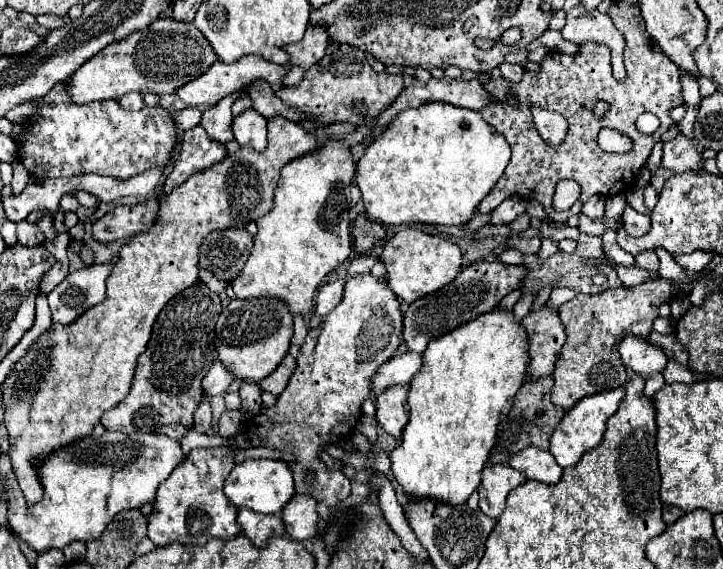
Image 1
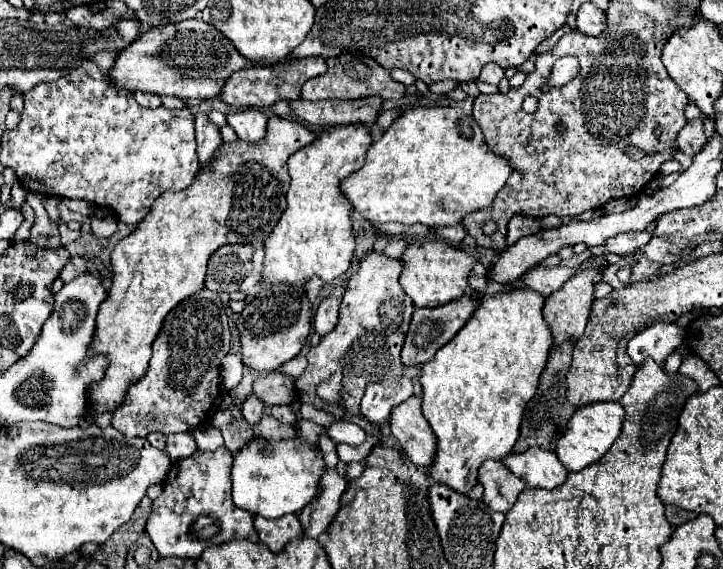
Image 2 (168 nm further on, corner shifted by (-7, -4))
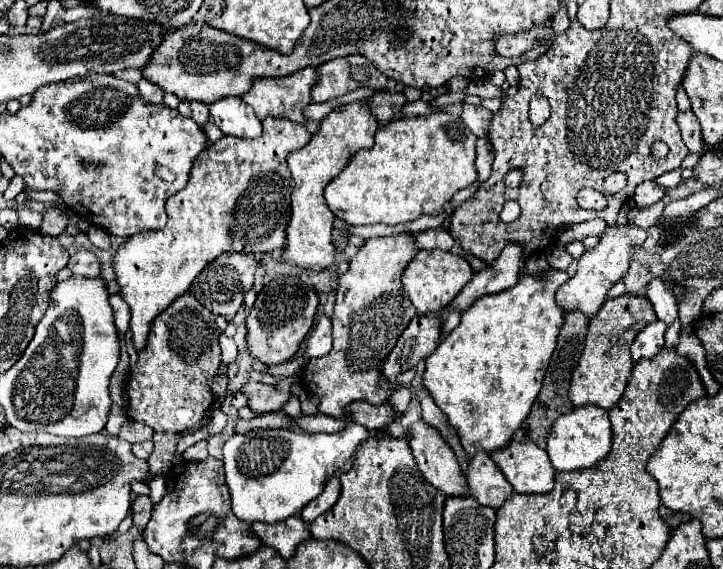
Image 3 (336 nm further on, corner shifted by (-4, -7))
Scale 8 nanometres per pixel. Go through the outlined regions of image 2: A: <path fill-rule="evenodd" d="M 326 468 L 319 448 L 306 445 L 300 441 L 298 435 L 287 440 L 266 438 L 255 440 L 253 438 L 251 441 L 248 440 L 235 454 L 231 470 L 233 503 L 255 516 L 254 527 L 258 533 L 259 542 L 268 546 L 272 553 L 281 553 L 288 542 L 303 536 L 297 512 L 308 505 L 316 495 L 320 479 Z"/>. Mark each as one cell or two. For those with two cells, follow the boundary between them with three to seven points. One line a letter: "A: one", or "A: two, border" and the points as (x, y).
A: two, border (296, 514), (289, 513), (282, 515), (278, 519), (269, 519), (261, 515), (255, 516)

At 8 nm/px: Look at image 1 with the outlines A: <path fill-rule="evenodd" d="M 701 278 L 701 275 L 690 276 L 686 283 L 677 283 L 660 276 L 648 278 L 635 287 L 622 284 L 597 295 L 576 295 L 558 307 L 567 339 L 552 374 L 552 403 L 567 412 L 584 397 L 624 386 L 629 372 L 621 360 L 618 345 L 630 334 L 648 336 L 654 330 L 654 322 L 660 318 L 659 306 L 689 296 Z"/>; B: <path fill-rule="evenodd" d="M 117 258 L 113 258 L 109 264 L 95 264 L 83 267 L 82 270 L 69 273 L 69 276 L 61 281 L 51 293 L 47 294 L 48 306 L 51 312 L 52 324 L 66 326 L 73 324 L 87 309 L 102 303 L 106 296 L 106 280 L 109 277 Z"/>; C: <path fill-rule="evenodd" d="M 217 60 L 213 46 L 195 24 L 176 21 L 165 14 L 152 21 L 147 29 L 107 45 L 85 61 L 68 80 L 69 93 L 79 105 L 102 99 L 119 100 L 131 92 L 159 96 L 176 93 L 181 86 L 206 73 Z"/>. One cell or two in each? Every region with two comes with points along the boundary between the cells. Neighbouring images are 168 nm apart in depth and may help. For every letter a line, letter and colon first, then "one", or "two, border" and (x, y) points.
A: one
B: one
C: one

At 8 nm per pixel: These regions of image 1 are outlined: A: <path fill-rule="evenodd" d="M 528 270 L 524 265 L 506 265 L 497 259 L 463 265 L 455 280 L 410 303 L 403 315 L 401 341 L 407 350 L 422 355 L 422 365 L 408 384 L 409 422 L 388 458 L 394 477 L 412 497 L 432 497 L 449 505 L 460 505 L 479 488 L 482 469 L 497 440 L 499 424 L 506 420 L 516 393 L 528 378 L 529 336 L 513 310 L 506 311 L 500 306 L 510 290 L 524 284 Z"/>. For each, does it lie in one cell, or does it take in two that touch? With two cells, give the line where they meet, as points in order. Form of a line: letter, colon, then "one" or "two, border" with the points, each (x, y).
A: two, border (499, 306), (460, 324), (432, 340), (424, 348), (422, 354)

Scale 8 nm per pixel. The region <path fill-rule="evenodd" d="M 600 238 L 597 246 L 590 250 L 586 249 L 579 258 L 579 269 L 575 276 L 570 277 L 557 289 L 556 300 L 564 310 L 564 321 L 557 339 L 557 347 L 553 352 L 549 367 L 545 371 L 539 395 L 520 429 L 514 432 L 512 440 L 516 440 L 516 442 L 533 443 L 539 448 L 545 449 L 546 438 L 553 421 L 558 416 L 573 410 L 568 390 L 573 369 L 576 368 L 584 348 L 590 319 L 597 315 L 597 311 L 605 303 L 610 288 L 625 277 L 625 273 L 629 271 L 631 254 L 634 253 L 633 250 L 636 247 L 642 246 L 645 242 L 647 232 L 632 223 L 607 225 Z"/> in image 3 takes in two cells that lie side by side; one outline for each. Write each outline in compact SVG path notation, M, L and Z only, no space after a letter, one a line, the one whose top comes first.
M635 224L607 225L600 236L601 240L594 248L585 250L579 258L578 270L572 278L557 289L556 300L564 313L581 311L589 319L597 315L603 303L606 301L607 293L615 283L619 282L625 273L629 271L631 254L638 246L642 246L647 238L647 232Z
M572 311L564 313L564 321L557 339L557 347L555 348L552 358L545 371L539 395L531 408L527 418L520 429L514 432L512 440L522 443L533 443L541 449L546 448L546 438L549 435L549 429L553 421L558 416L566 414L573 410L573 404L569 400L568 390L572 378L573 369L576 368L580 360L585 340L588 334L590 319L581 311Z

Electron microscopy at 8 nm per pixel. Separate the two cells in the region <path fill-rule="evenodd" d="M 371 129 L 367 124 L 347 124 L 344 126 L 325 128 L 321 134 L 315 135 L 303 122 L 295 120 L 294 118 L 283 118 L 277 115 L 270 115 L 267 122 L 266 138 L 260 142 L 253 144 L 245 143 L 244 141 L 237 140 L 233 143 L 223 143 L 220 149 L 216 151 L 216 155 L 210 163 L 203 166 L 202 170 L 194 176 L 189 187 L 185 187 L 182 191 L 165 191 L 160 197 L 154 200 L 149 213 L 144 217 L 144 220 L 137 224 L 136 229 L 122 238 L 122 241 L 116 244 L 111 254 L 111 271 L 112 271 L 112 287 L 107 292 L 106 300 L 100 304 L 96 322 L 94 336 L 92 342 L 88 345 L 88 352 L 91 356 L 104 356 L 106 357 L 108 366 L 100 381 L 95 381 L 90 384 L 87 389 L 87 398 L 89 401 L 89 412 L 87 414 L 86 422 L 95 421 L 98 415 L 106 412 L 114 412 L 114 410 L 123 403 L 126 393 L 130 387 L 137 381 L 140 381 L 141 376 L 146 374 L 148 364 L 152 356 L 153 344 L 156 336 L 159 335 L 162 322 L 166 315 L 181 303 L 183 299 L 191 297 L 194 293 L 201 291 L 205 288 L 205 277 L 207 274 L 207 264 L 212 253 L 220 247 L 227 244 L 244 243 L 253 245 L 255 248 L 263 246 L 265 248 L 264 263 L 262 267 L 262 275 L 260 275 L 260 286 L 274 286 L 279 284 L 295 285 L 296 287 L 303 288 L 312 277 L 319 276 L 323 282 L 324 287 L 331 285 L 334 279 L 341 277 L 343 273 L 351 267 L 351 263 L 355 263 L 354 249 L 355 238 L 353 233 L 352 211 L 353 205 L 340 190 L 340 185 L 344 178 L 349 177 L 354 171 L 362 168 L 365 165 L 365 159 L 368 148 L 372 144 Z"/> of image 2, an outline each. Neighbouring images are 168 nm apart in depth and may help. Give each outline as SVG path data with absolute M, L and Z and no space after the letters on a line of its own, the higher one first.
M270 115L266 138L253 144L237 140L223 143L210 163L194 176L189 187L182 191L165 191L154 200L149 213L136 229L116 244L111 254L112 287L106 300L100 304L92 342L88 345L91 356L106 357L108 366L100 381L87 389L89 412L86 422L114 410L123 403L130 387L146 374L152 356L153 344L159 335L166 315L183 299L205 288L207 264L212 253L227 244L244 243L255 248L263 246L266 237L286 210L286 193L290 188L288 158L317 139L312 130L294 118Z
M363 123L325 128L315 141L288 158L290 188L286 193L286 210L264 241L264 267L262 267L262 275L258 281L260 286L289 284L304 289L306 283L316 275L322 279L326 288L331 285L334 279L346 273L351 267L351 263L355 263L353 205L341 192L340 185L344 178L349 177L354 171L358 171L365 165L368 148L373 142L371 132L370 127Z

